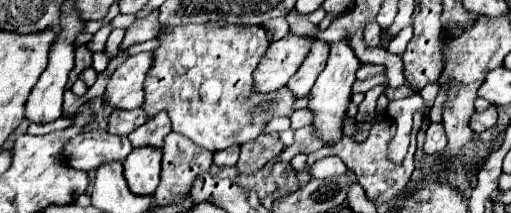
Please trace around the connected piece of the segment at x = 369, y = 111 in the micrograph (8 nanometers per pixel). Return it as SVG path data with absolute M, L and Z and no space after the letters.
M375 86L365 94L365 100L359 104L359 112L357 112L357 120L359 122L371 122L371 118L375 118L375 102L377 98L385 92L385 86Z

